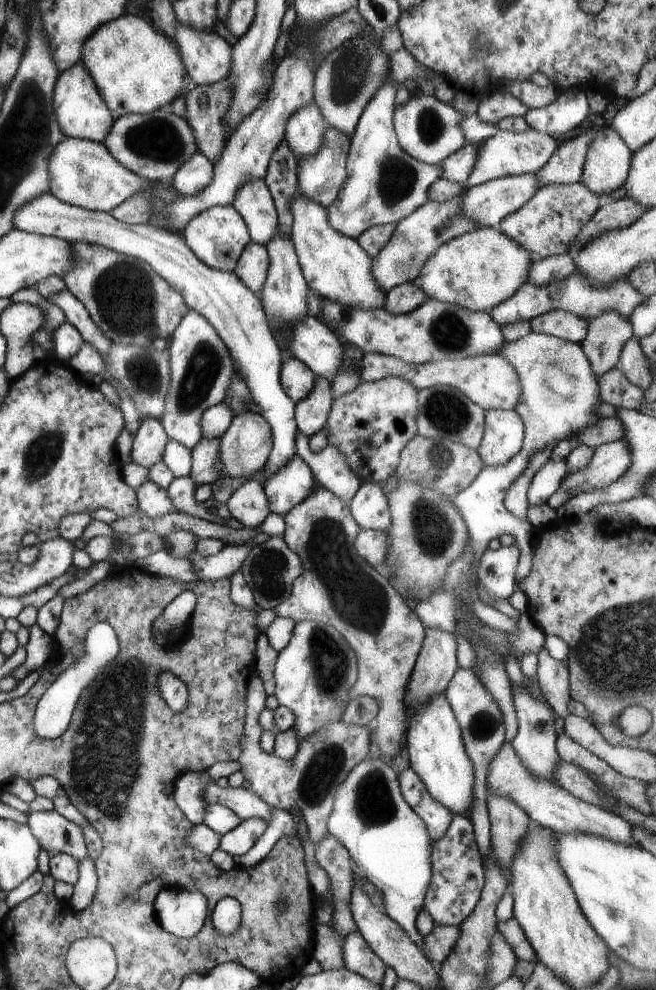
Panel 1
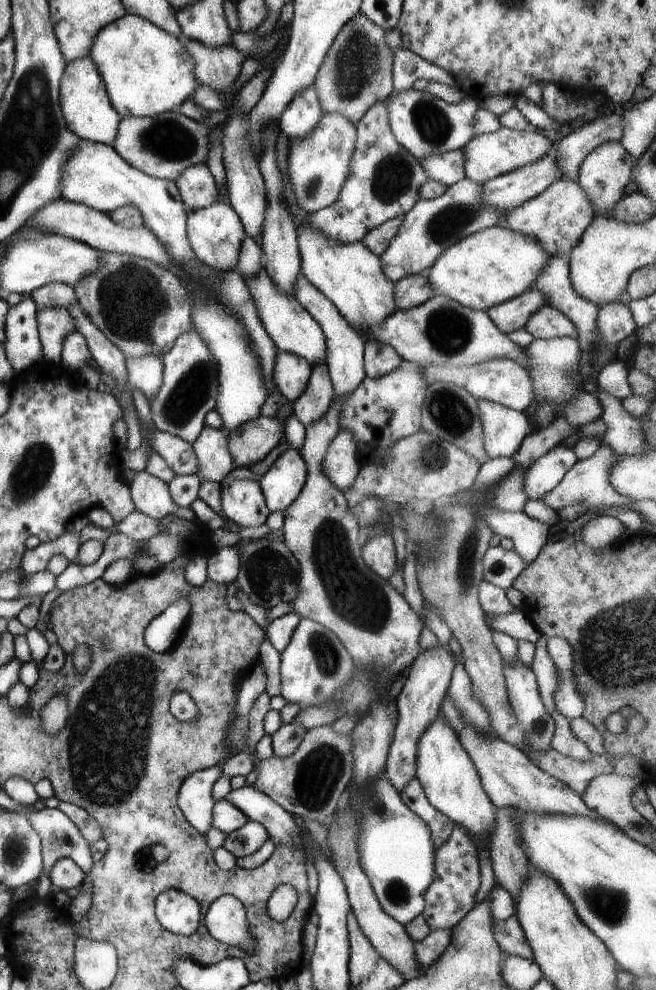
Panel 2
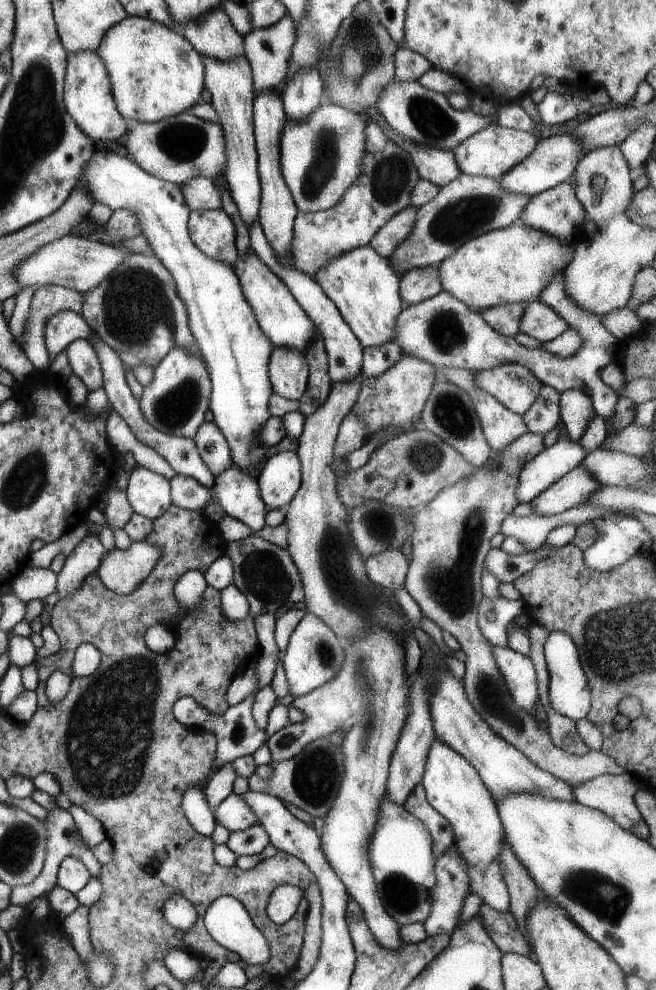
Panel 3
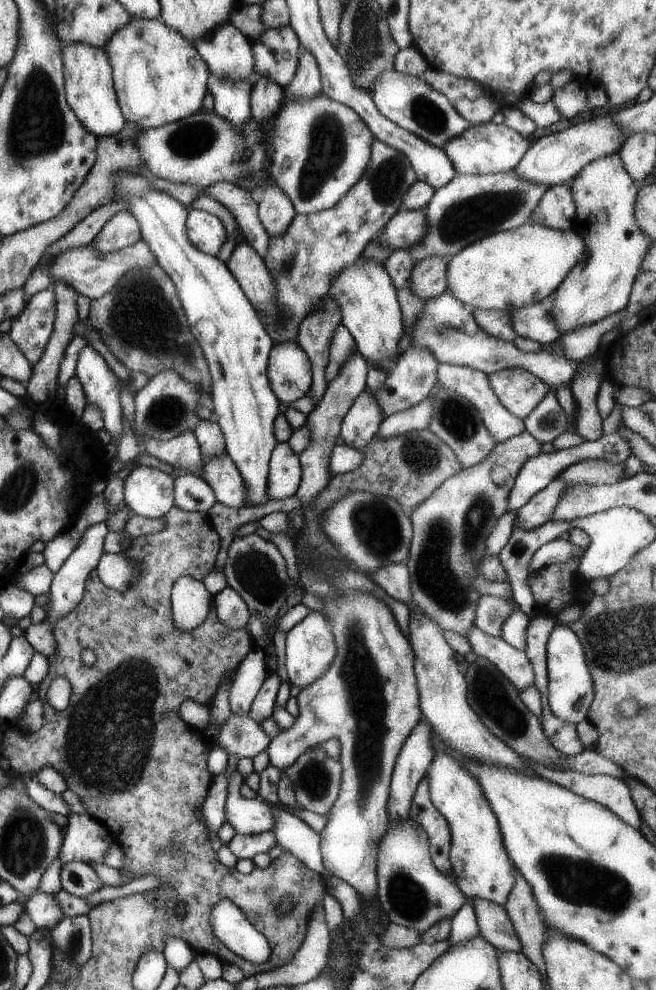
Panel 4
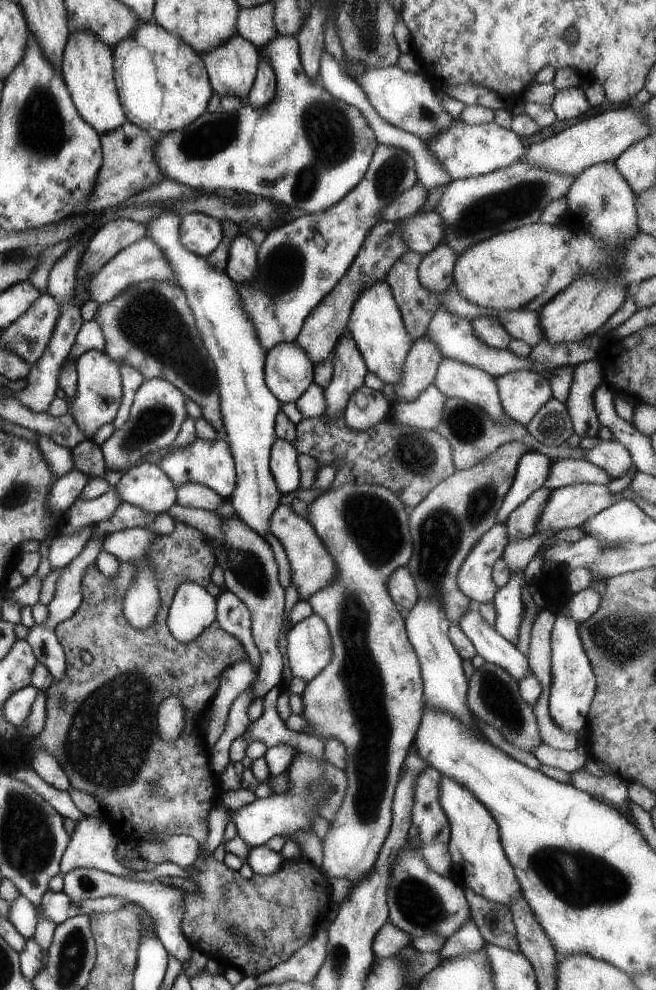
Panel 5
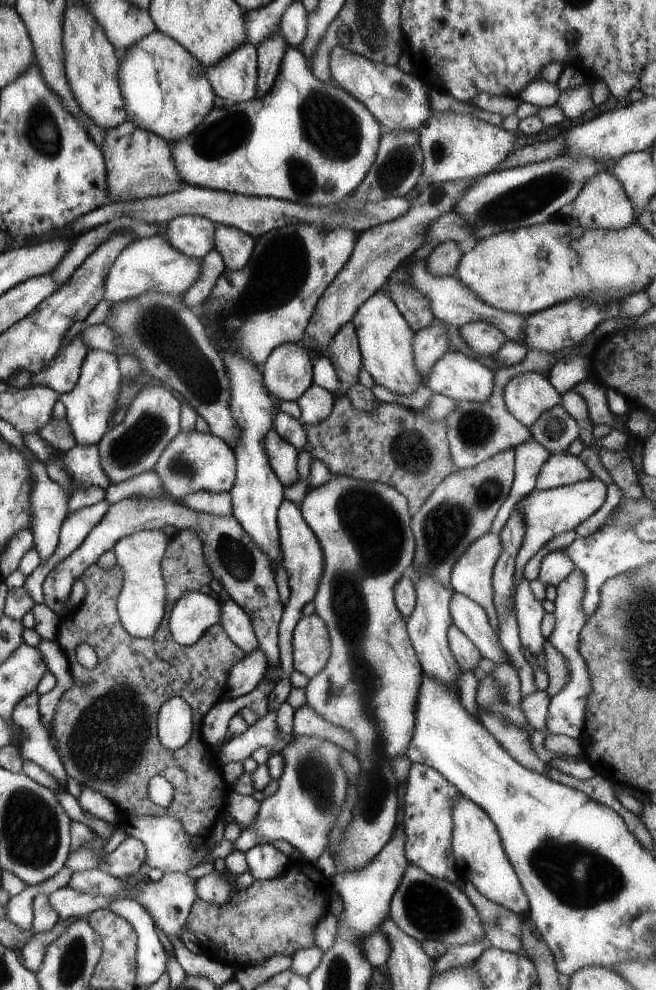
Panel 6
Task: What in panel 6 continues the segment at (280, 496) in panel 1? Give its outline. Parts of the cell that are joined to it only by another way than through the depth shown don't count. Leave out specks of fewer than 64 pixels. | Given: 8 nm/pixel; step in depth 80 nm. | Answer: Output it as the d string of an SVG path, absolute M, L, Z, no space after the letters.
M272 429L265 436L265 456L269 467L282 487L288 487L297 479L297 454L298 451L284 442Z

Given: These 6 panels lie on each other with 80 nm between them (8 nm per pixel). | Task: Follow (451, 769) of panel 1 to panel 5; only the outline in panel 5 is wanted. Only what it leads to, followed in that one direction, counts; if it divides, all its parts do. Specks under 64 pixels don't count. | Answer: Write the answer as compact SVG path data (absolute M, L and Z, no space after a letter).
M439 772L437 802L448 822L448 852L455 872L452 879L486 900L509 907L513 898L519 894L520 887L513 868L503 853L499 830L493 816L473 796L469 788L461 786L443 772Z

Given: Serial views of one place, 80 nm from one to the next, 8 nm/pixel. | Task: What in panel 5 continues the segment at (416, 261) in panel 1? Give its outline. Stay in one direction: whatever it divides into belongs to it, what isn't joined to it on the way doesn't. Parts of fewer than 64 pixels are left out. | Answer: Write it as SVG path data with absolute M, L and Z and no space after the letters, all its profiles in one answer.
M521 161L490 174L451 180L445 190L441 190L432 209L443 222L443 240L439 244L447 246L457 257L470 245L493 234L538 222L543 206L566 196L575 176L545 172Z

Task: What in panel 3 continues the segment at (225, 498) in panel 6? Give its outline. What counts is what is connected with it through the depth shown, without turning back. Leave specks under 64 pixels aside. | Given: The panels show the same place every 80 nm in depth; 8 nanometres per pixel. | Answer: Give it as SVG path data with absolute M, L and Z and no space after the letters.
M177 474L170 480L170 495L173 505L188 511L203 509L213 498L210 490L194 478Z

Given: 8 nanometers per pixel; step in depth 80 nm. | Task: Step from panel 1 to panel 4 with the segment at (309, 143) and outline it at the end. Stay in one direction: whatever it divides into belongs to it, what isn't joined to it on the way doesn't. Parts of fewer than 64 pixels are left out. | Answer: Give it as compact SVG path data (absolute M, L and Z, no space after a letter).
M301 48L295 74L289 80L289 84L282 89L283 99L305 100L305 98L313 98L313 96L321 93L322 89L317 64L312 58L311 52Z

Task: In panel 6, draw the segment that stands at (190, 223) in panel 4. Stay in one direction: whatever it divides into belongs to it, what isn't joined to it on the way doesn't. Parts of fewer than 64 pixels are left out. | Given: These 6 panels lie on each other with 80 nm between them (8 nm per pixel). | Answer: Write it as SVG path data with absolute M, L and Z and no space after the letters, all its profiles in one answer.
M182 215L164 225L167 243L188 258L204 258L215 246L215 224L201 216Z

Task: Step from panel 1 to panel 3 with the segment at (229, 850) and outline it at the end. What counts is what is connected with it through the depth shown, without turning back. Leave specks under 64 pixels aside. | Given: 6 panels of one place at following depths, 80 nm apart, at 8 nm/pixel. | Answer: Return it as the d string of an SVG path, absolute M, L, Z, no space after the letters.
M259 824L244 831L231 831L224 843L236 857L240 857L258 855L270 840L267 831Z

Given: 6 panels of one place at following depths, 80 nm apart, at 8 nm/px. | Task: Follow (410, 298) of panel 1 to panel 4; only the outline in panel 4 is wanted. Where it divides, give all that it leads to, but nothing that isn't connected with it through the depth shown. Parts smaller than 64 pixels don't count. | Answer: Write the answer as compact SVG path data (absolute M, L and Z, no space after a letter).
M423 258L415 263L409 276L409 288L415 298L431 299L447 291L446 264L448 258Z

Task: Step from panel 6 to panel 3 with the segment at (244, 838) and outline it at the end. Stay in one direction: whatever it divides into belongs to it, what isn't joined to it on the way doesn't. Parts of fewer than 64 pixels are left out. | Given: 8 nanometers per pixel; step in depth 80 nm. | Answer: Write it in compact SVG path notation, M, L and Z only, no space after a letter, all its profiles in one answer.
M233 792L222 800L213 812L216 824L231 831L244 831L260 822L255 813L246 805L242 796Z

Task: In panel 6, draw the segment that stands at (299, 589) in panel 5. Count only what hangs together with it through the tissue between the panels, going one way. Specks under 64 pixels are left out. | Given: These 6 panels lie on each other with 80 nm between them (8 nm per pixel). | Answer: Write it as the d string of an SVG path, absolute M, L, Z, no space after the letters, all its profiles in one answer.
M285 499L281 502L276 513L276 524L279 550L281 550L282 564L286 569L290 591L289 599L284 604L278 625L279 665L283 679L287 681L289 674L292 672L291 638L293 628L301 618L301 608L303 608L307 602L312 601L315 595L319 578L321 578L321 572L323 572L325 558L315 534L309 529L298 506L293 504L293 502Z

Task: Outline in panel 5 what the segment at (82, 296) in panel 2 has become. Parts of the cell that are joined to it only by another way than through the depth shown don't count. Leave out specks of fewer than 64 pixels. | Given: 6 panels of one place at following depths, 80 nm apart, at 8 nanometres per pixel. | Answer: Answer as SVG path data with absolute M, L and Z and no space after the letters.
M141 280L115 294L108 302L99 303L93 321L101 328L103 350L117 366L131 367L145 379L163 378L177 386L181 393L201 408L201 417L215 430L221 430L217 380L213 362L197 336L193 316L185 304L179 286L169 282Z

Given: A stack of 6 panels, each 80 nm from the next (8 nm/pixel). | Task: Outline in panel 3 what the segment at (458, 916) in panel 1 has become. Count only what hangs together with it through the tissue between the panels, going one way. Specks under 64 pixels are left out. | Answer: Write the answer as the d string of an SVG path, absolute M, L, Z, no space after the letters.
M453 846L434 859L434 873L436 883L428 892L432 909L422 922L429 937L451 934L456 926L463 899L469 893L466 864Z

